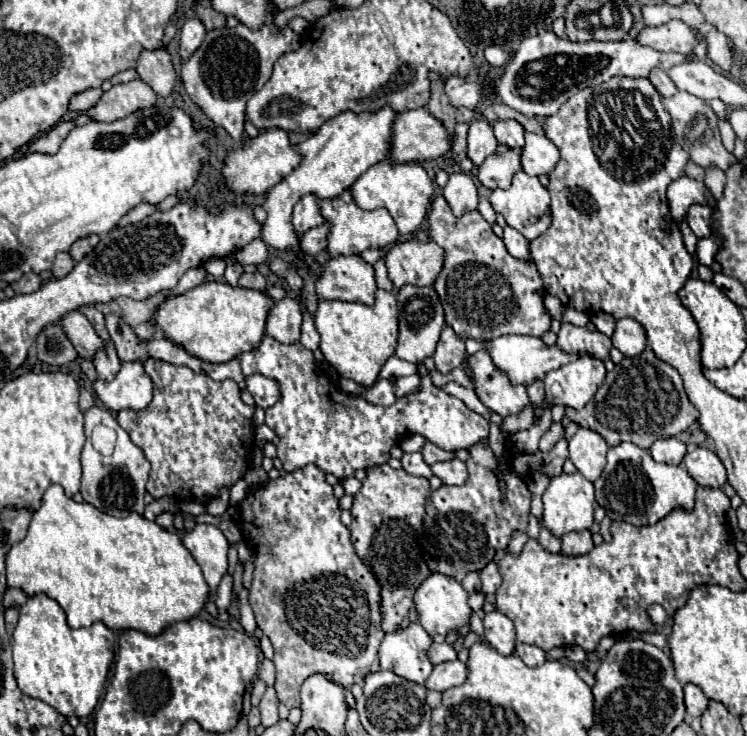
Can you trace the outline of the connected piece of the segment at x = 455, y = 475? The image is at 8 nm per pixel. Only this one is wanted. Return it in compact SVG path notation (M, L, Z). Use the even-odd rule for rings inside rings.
M456 458L448 460L448 462L436 462L430 468L432 468L434 476L438 476L442 480L442 484L448 484L448 486L460 486L468 478L466 464Z

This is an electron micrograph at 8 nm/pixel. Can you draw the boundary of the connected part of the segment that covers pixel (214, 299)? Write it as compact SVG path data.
M204 282L182 296L166 298L154 314L154 322L166 332L166 338L186 348L190 354L206 362L228 362L238 358L242 352L252 352L260 346L266 334L264 316L272 308L274 300L252 288L230 286L226 282Z

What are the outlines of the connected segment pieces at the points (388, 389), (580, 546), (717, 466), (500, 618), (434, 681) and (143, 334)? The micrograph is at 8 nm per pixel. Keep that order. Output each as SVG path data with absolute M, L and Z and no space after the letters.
M378 380L372 388L366 388L362 394L356 394L356 396L364 396L364 400L368 400L370 404L390 406L396 402L394 382L392 380Z
M590 530L584 532L568 532L562 536L562 554L568 556L582 556L594 548Z
M702 446L690 448L684 456L684 468L686 472L696 480L698 486L710 486L710 488L722 488L726 482L726 470L720 462L720 458Z
M498 610L484 616L484 640L502 656L510 656L514 652L514 624L510 618L500 614Z
M452 660L452 662L444 662L444 664L434 666L434 672L426 680L426 688L444 692L448 688L464 684L466 678L468 678L468 666L460 660Z
M146 320L144 324L136 326L134 330L136 330L136 334L138 334L140 340L152 340L154 338L154 332L156 332L156 324L152 320Z

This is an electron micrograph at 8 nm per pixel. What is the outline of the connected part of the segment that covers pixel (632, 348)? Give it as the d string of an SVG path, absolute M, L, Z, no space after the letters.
M622 318L616 322L612 334L612 346L618 348L628 358L640 356L640 352L644 352L646 348L646 332L636 320Z

